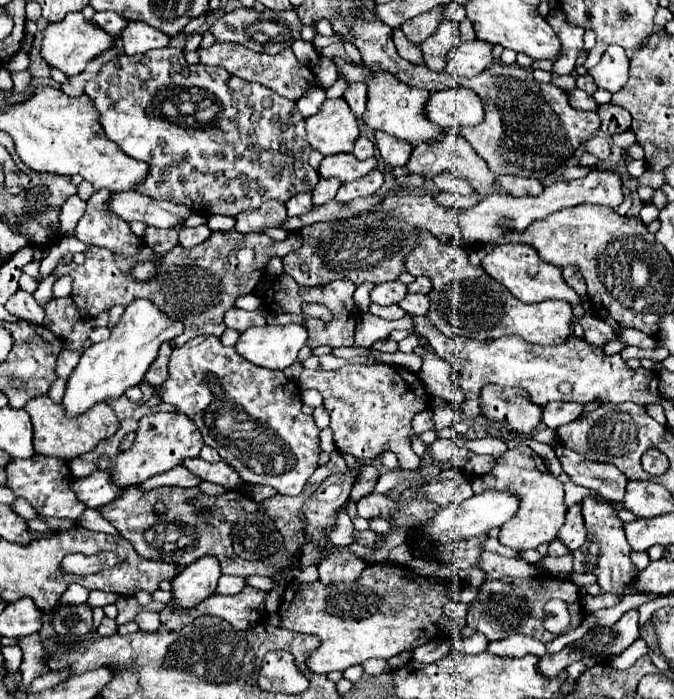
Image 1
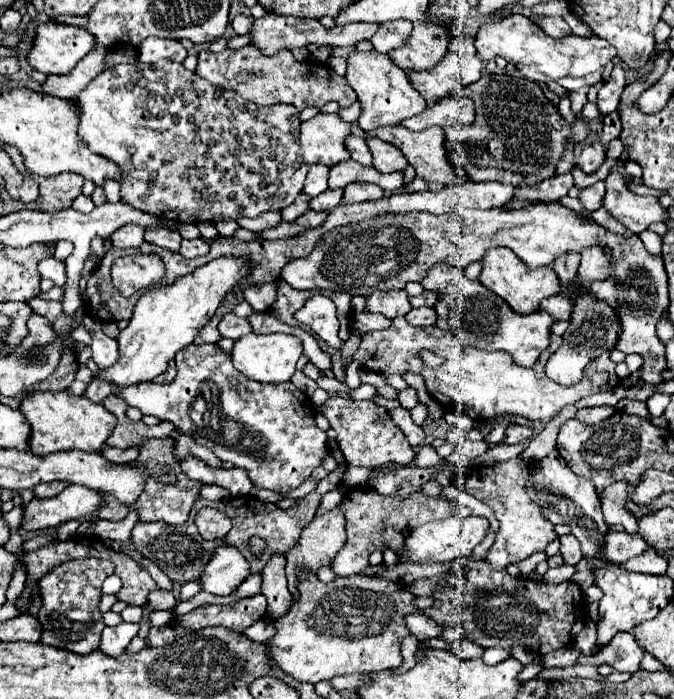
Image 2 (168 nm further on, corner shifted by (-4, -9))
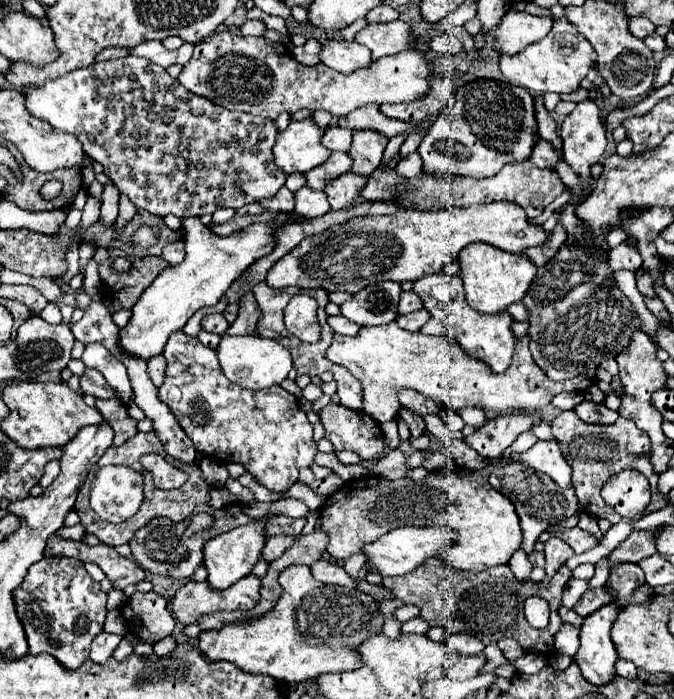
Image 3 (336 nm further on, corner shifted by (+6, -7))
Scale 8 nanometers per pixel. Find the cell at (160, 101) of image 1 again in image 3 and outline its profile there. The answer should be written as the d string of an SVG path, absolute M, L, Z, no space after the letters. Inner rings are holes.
M126 56L94 62L40 88L24 88L24 94L32 116L50 122L60 132L76 134L86 156L104 166L104 174L118 186L120 194L128 196L136 208L154 216L174 214L188 218L212 214L218 208L238 210L242 204L276 196L286 182L286 174L272 160L272 144L280 134L274 120L220 108L212 100L188 92L162 66L144 58Z

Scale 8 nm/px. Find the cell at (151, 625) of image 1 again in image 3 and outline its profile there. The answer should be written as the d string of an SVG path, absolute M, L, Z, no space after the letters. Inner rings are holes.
M166 636L164 640L158 640L158 642L154 644L154 652L156 652L158 656L170 654L174 648L176 648L176 640L174 640L172 636Z

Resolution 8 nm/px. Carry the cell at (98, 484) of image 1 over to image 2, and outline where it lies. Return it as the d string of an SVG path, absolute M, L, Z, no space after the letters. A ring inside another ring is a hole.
M70 484L62 494L42 500L34 498L30 504L24 506L22 528L24 530L48 530L60 526L68 520L80 520L86 514L92 514L102 504L96 490Z

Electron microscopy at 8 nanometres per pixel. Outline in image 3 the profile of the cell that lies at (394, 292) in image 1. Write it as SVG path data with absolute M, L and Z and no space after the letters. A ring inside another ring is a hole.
M380 282L364 288L362 292L354 294L348 302L344 302L342 314L360 324L360 326L374 326L374 324L388 324L398 316L398 300L400 300L400 284L398 282Z

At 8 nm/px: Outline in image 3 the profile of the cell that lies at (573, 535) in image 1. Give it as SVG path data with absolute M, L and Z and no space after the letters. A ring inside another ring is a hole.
M550 538L544 544L544 554L546 554L546 578L542 582L548 582L550 576L556 574L556 570L574 554L572 548L568 548L568 544L564 544L564 540L560 538Z

